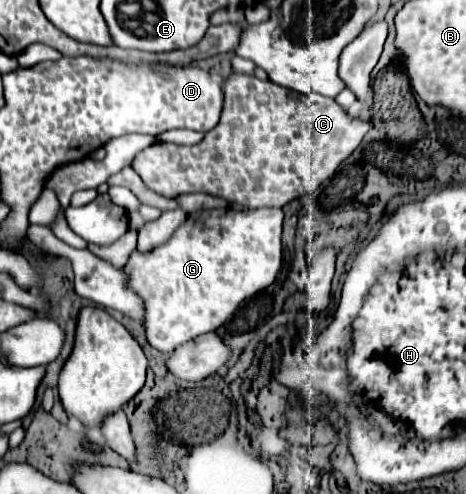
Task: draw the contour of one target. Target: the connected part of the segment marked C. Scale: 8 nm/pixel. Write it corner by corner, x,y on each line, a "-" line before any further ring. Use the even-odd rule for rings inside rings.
232,72
222,82
222,92
224,106
220,122
216,128
206,132
198,144
178,146
154,142
132,160
130,166
148,188
166,198
174,198
186,192
206,192
224,198
228,204
240,204
248,208
282,208
290,200
314,192
324,180
328,180
340,162
344,162
356,150
370,128
368,122
352,118
348,112
344,112
344,108
332,98
318,94
304,96
270,80
258,80
252,74

